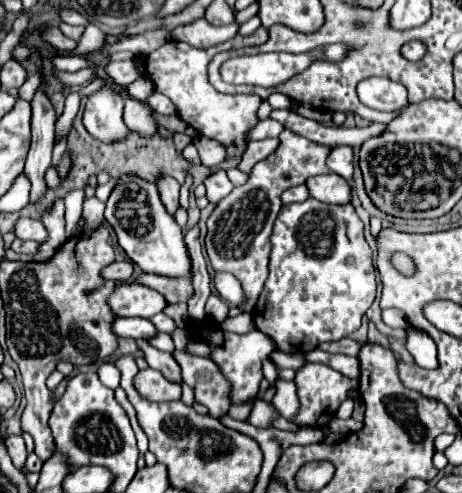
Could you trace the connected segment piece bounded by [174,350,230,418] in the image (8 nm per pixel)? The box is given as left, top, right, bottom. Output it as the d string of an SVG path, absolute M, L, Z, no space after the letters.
M174 352L174 360L182 368L182 380L194 390L196 400L204 404L210 416L220 418L228 412L228 378L220 374L220 368L210 358L200 358L184 352Z

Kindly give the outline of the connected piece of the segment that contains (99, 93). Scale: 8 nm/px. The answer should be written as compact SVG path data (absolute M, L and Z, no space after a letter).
M106 78L104 84L88 96L88 104L84 110L86 130L102 142L124 140L128 128L122 120L122 106L122 96L112 88L112 82Z

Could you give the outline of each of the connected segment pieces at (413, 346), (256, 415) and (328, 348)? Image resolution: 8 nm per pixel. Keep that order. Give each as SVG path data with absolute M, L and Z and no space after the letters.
M408 330L408 342L406 342L410 354L414 356L416 364L422 366L422 368L436 368L438 366L438 360L436 360L436 348L434 348L434 342L430 336L424 336L416 330Z
M258 400L250 412L250 416L246 418L246 422L250 422L252 426L258 426L258 428L268 428L272 426L272 420L278 416L278 412L274 410L272 404L264 402L264 400Z
M342 338L342 340L336 340L336 342L324 342L324 346L320 346L320 350L324 350L324 352L332 352L332 354L358 356L360 346L364 346L364 344L360 344L358 340L352 340L352 338Z

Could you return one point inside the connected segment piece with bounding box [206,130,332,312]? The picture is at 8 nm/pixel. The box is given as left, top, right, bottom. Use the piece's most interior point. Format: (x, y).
(238, 240)

